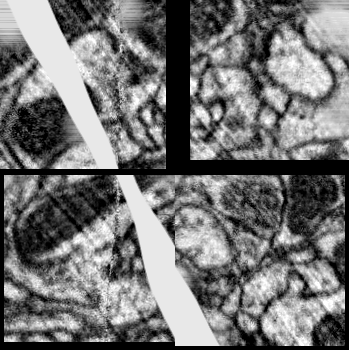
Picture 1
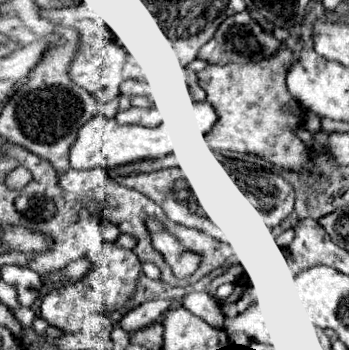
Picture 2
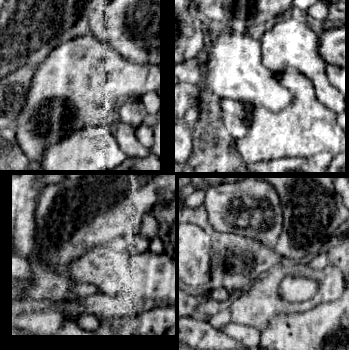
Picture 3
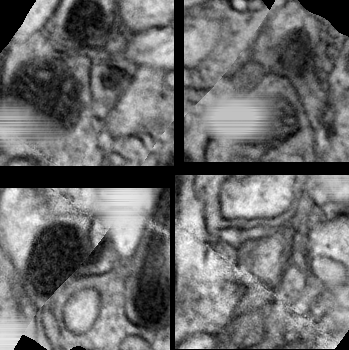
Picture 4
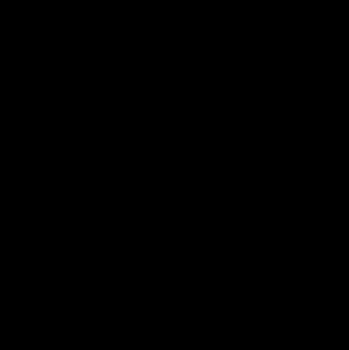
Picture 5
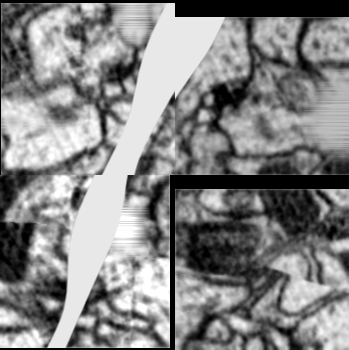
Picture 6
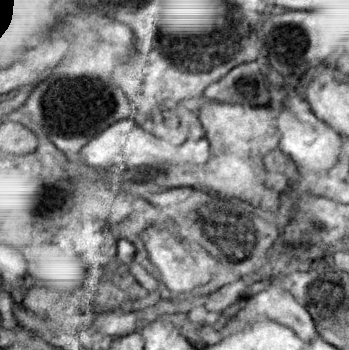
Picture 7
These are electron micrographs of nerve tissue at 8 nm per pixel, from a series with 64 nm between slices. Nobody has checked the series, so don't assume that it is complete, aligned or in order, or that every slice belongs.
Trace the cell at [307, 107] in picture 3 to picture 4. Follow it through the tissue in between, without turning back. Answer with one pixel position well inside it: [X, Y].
[239, 30]

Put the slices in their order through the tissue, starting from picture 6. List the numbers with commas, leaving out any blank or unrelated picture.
6, 3, 1, 4, 7, 2

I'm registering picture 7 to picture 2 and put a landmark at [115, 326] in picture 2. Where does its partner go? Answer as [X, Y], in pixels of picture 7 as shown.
[98, 328]

